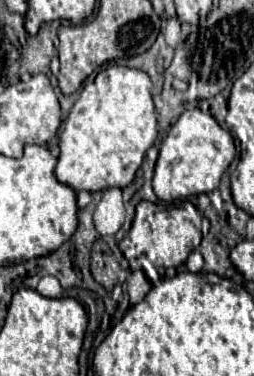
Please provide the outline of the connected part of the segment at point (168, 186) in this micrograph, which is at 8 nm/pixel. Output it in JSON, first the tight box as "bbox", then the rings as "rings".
{"bbox":[153,109,235,201],"rings":[[[201,109],[183,111],[161,143],[153,175],[153,191],[161,201],[211,193],[219,185],[219,179],[227,171],[233,157],[235,157],[235,143],[229,131],[221,129],[219,123]]]}

